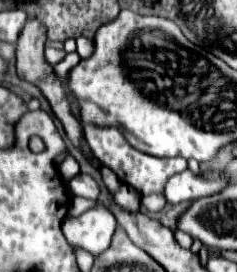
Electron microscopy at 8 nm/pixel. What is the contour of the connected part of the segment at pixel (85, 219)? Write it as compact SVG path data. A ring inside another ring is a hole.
M97 204L77 218L65 218L63 234L73 250L81 248L93 256L99 256L111 244L115 226L117 222L113 212L107 206Z

